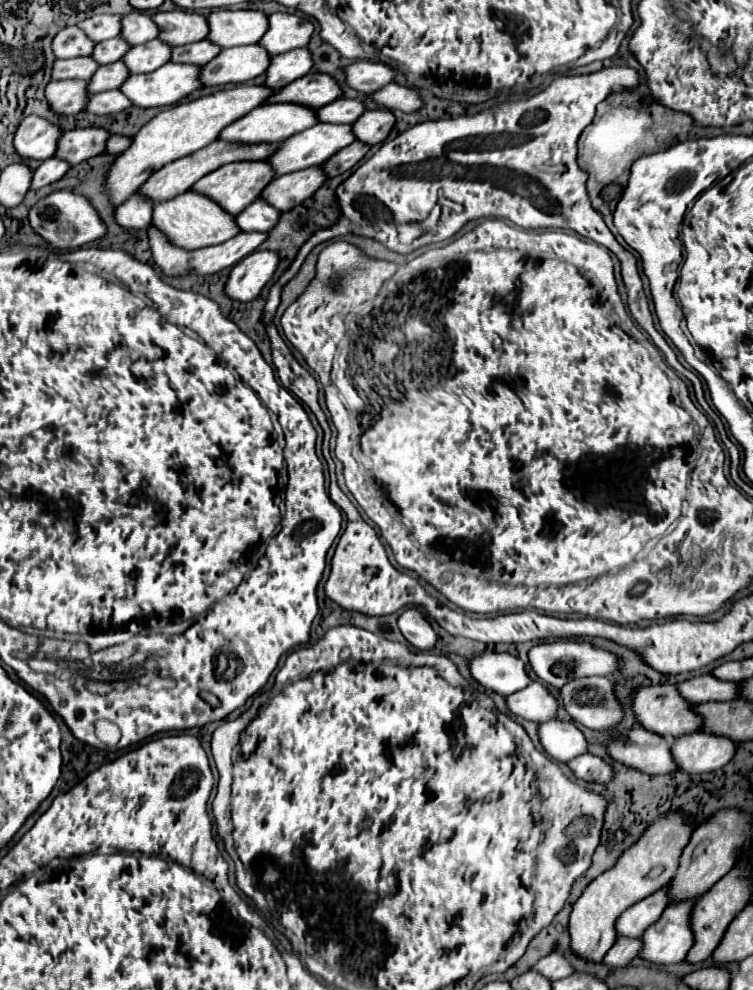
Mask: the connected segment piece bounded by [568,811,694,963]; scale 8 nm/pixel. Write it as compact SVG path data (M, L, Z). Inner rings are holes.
M672 811L668 815L662 815L654 825L650 825L640 841L626 849L618 863L596 877L582 897L574 903L570 921L568 921L568 933L570 933L570 949L576 957L592 963L600 963L606 955L606 951L616 941L616 931L612 931L612 923L616 923L616 915L620 911L626 911L634 903L642 901L644 897L656 893L668 879L672 879L672 871L676 871L676 863L680 861L682 847L688 845L688 839L692 837L694 827L676 827L688 819L680 811Z

